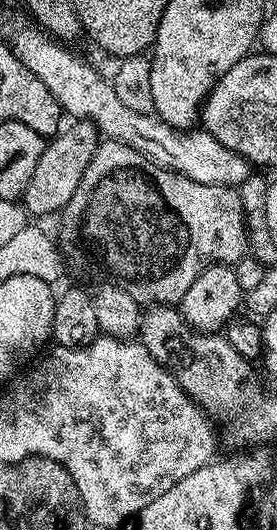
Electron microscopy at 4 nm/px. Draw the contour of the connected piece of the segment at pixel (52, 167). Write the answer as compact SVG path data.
M79 119L71 122L65 133L49 140L42 151L42 159L38 159L38 167L34 167L34 175L30 175L30 183L26 187L22 204L29 214L59 214L70 203L74 191L78 191L78 183L82 183L82 175L90 163L98 144L98 130L91 121Z

